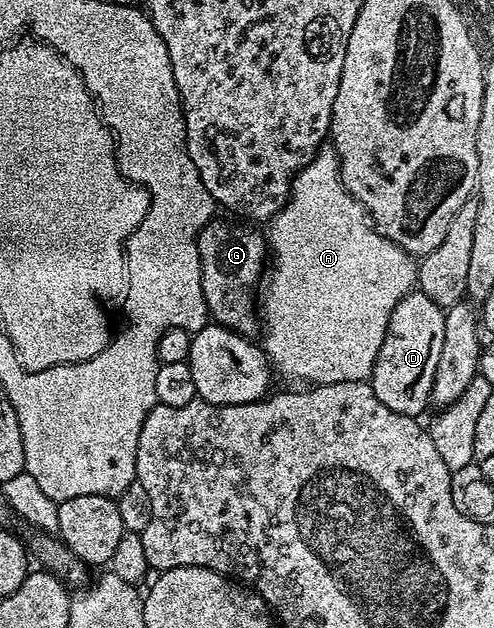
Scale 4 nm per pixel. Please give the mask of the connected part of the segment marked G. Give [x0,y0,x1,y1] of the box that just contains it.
[198,219,269,334]

